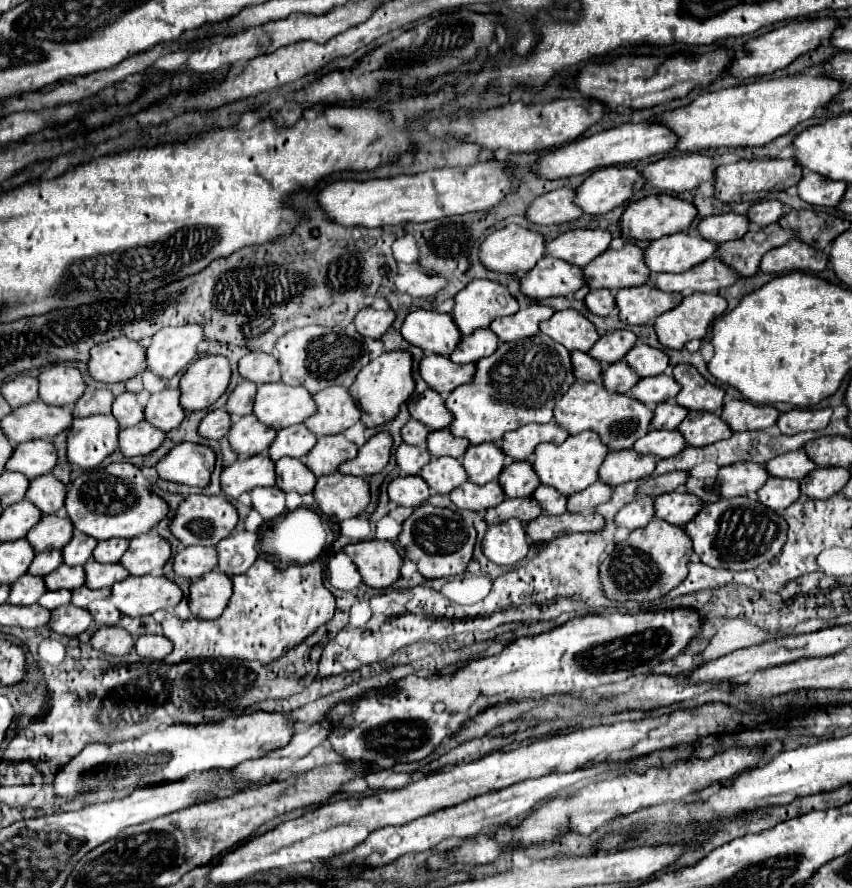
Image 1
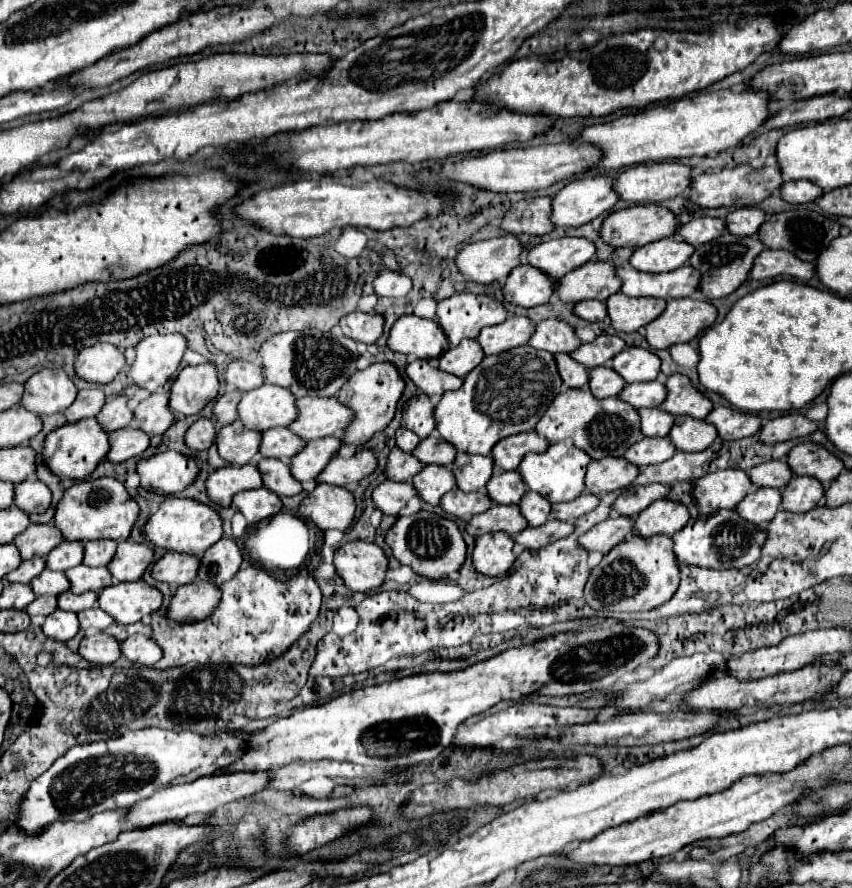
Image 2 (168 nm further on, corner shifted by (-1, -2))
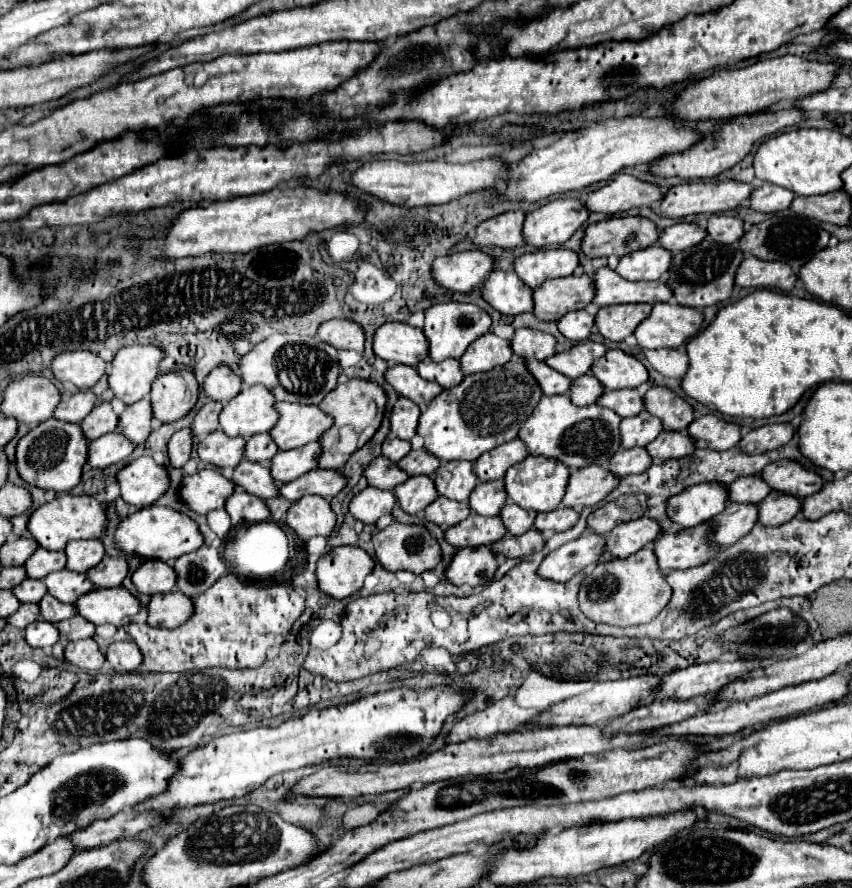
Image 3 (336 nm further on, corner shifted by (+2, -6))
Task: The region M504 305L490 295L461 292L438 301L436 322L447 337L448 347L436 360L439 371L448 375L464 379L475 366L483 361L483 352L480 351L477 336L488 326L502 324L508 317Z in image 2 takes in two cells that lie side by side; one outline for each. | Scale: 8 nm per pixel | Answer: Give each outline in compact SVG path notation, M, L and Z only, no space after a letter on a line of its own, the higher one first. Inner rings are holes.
M464 291L438 301L436 322L447 337L448 347L455 347L461 340L477 339L485 327L502 324L508 315L492 296Z
M464 339L455 347L447 347L436 360L439 371L464 379L475 366L483 361L478 340Z

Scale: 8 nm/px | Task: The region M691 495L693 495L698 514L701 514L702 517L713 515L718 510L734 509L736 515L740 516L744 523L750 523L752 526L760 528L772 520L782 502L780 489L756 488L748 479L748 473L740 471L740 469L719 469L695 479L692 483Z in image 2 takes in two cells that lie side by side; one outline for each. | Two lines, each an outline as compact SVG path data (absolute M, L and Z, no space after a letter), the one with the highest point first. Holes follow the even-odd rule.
M719 469L695 479L691 495L698 514L707 517L718 510L734 509L751 489L754 485L748 479L748 473L740 469Z
M754 487L734 510L744 523L763 528L777 514L781 502L780 489Z

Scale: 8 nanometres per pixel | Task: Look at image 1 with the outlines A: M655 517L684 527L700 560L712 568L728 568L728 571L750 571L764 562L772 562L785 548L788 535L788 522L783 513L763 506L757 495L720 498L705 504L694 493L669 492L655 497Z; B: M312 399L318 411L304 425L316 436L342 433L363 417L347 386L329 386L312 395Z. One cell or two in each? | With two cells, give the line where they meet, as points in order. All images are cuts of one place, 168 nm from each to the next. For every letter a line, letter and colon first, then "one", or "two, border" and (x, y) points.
A: two, border (705, 504), (694, 516), (683, 526)
B: one

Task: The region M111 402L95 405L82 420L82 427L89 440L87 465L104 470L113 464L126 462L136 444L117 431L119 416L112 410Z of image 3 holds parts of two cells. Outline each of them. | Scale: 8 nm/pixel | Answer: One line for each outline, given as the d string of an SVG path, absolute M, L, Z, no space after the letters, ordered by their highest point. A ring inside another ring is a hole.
M102 402L95 405L92 412L82 420L82 427L86 438L94 441L104 434L117 431L119 416L112 410L111 402Z
M118 431L104 434L94 441L89 441L87 465L104 470L113 464L126 462L126 458L134 452L135 448L136 444Z

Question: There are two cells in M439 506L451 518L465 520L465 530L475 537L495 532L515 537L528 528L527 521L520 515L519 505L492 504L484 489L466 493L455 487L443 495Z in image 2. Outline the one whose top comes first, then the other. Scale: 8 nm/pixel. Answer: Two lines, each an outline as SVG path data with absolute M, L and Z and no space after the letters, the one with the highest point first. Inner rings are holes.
M457 487L443 495L439 506L450 517L458 518L459 520L469 521L471 516L482 514L491 508L492 503L487 496L486 491L475 491L473 493L460 492Z
M497 505L471 516L465 530L471 536L484 536L495 532L506 532L507 535L515 537L516 534L528 528L527 521L520 515L519 505Z

